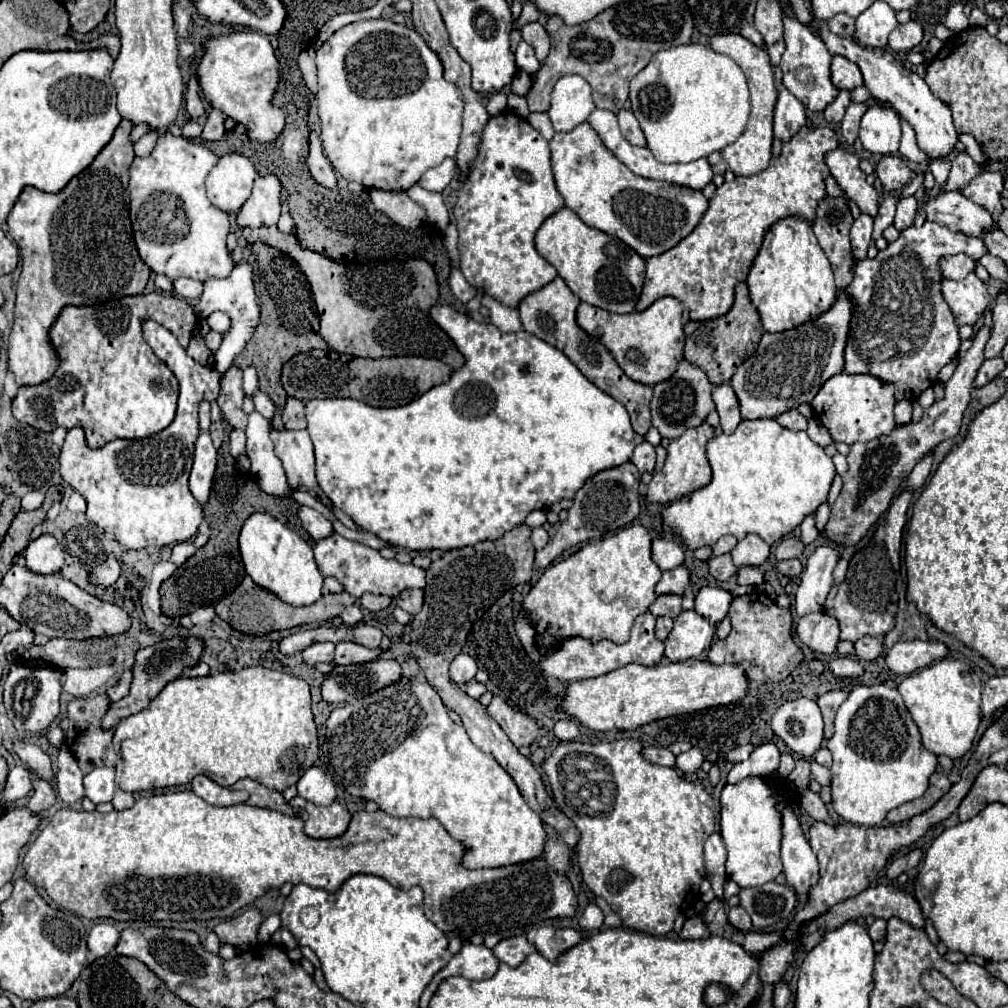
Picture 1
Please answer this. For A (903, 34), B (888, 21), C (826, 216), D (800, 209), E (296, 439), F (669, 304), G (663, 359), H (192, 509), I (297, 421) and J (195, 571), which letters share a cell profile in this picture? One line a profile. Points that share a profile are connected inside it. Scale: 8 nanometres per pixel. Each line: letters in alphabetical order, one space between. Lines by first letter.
A
B
C
D
E
F G
H
I
J

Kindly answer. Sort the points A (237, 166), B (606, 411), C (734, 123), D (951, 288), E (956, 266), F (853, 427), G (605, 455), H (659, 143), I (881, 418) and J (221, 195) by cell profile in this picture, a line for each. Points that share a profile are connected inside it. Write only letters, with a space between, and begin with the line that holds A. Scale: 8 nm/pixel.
A J
B G
C H
D
E
F I

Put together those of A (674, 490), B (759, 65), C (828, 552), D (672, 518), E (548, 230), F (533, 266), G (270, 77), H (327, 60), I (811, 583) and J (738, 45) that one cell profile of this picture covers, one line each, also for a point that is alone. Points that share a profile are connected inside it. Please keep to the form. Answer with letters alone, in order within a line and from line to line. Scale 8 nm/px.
A
B J
C I
D
E
F
G
H

